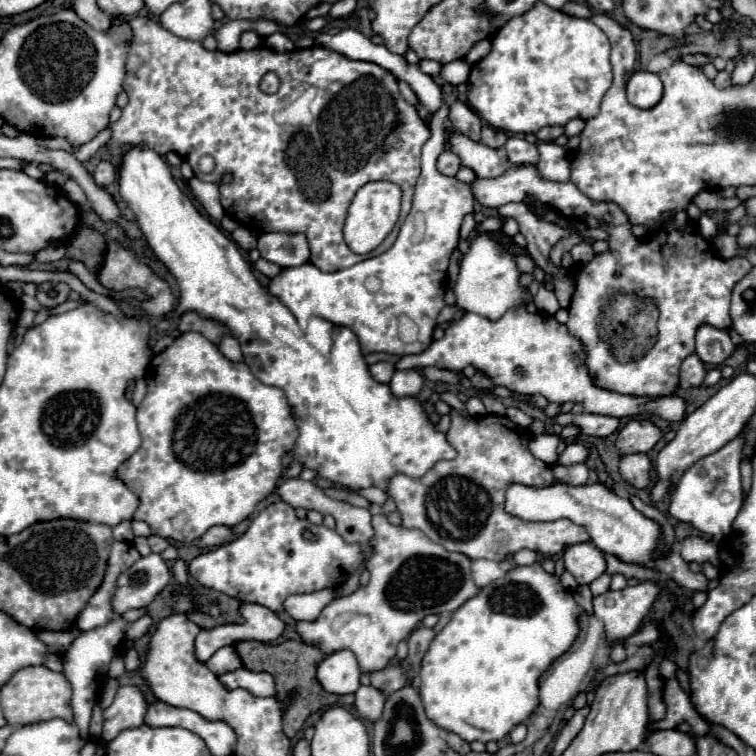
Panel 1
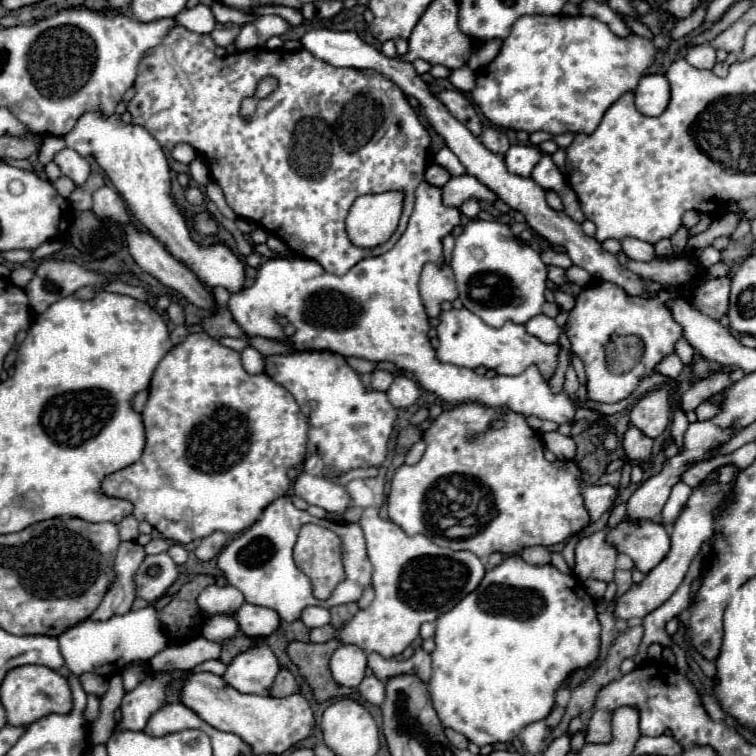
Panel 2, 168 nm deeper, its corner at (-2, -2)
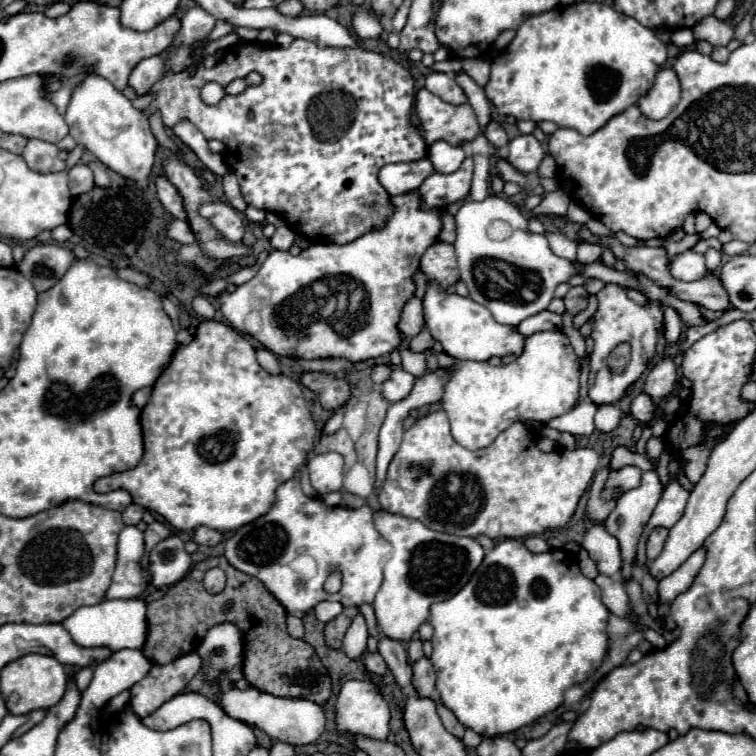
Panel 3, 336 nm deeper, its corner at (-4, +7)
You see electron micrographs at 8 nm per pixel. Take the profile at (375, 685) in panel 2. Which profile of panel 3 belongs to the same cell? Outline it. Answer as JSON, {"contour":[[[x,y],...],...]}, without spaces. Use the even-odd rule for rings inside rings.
{"contour":[[[366,652],[364,654],[364,666],[368,672],[374,672],[374,674],[386,674],[388,672],[388,666],[384,664],[384,658],[378,652]]]}

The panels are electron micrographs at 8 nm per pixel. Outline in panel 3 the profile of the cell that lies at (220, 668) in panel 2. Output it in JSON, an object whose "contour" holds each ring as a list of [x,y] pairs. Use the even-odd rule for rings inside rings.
{"contour":[[[196,652],[184,654],[166,666],[154,664],[148,676],[130,688],[130,706],[140,718],[146,718],[164,702],[180,694],[200,668],[202,660]]]}

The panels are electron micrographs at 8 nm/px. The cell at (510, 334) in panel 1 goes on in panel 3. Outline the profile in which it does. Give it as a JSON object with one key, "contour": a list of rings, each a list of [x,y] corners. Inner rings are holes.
{"contour":[[[434,280],[428,282],[426,294],[422,298],[424,320],[430,328],[434,340],[442,344],[442,350],[458,360],[490,360],[492,356],[520,354],[524,348],[524,336],[518,334],[514,326],[498,324],[488,308],[474,302],[468,296],[458,296],[456,292],[446,292]]]}

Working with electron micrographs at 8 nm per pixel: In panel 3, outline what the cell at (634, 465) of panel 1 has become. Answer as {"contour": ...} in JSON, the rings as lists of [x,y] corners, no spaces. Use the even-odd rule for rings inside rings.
{"contour":[[[638,394],[634,400],[632,400],[632,416],[634,416],[634,420],[638,420],[638,422],[642,422],[642,424],[648,424],[652,418],[654,418],[654,402],[652,402],[652,398],[648,396],[648,394]]]}

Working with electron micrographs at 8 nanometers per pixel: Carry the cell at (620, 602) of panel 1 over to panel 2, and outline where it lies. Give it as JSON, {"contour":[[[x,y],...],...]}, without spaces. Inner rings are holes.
{"contour":[[[724,465],[720,467],[720,477],[718,477],[718,483],[712,483],[712,485],[706,485],[706,487],[694,487],[688,503],[686,503],[686,509],[680,513],[680,517],[676,519],[674,523],[674,529],[672,529],[672,549],[670,553],[666,555],[666,559],[654,567],[646,579],[638,585],[632,585],[622,597],[616,599],[616,607],[614,607],[614,617],[616,619],[622,619],[622,621],[630,621],[630,619],[644,619],[648,613],[652,613],[654,609],[658,609],[662,603],[666,603],[670,599],[670,595],[682,585],[684,581],[684,575],[688,571],[688,565],[692,561],[692,557],[698,553],[700,545],[704,541],[708,541],[712,535],[714,535],[714,519],[712,519],[712,509],[718,505],[722,493],[726,493],[730,489],[730,479],[740,473],[738,467],[734,465]]]}

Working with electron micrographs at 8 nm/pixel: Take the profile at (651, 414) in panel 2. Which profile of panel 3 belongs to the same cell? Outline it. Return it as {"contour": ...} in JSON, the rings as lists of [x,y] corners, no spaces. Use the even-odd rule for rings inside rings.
{"contour":[[[664,356],[658,364],[654,364],[654,368],[650,370],[646,384],[644,384],[644,392],[650,394],[654,398],[654,402],[660,402],[664,396],[668,396],[674,386],[676,386],[676,364],[672,356]]]}

